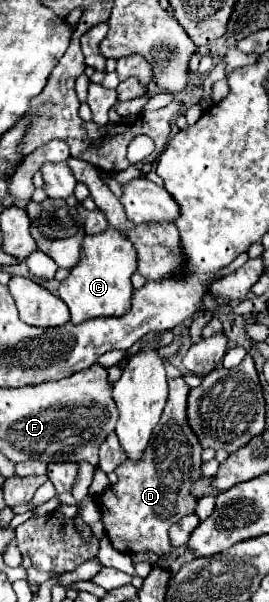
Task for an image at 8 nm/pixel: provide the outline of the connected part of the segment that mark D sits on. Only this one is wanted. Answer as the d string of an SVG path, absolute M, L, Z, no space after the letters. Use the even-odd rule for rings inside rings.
M183 377L169 381L169 399L143 459L139 463L119 465L119 481L105 489L103 495L95 497L103 513L105 533L111 545L121 553L155 551L161 559L167 557L173 551L167 535L169 527L195 511L197 499L189 493L189 489L201 477L203 449L185 419L187 393L189 387Z

